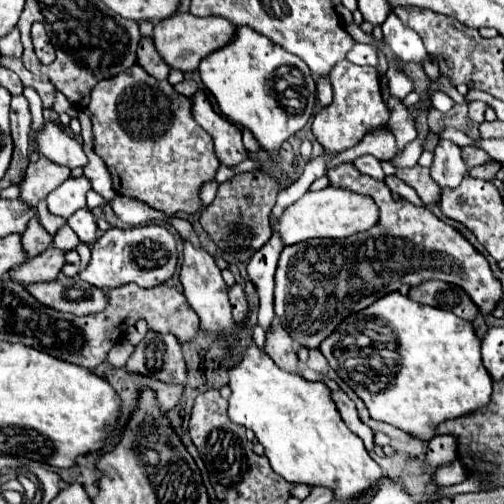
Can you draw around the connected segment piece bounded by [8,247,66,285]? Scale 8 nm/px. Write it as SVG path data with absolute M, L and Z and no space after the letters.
M50 247L46 249L42 255L14 267L8 271L10 279L18 281L18 283L40 283L40 281L54 281L58 277L58 273L62 271L66 259L64 259L64 251Z

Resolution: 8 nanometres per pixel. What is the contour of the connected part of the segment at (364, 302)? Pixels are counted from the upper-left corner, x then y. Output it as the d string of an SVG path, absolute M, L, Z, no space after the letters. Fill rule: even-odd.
M344 163L332 171L328 171L328 179L336 187L344 187L362 195L370 195L376 205L380 207L380 221L376 227L346 237L346 239L310 239L296 245L290 245L282 251L278 269L276 269L276 289L274 289L274 311L280 319L282 327L288 331L292 341L306 349L318 349L320 343L334 333L334 329L350 315L358 313L366 307L370 307L380 297L396 291L400 285L418 285L426 279L442 279L446 283L454 283L462 287L478 311L486 317L490 315L496 305L502 299L502 285L492 275L490 265L484 255L480 255L456 229L440 221L436 215L432 215L426 207L416 207L406 199L392 197L390 189L384 185L384 181L376 181L370 175L358 173L358 169L352 163Z

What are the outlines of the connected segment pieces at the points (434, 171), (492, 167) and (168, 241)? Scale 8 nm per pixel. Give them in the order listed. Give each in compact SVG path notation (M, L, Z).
M438 141L436 149L434 149L434 163L430 167L430 175L432 179L438 183L440 191L442 189L456 189L462 181L462 177L466 175L468 167L462 159L462 151L460 145L452 143L452 141Z
M492 161L492 163L486 163L486 165L482 165L482 167L474 167L474 169L470 169L468 175L474 177L474 179L492 181L492 179L496 179L496 173L498 173L498 171L500 171L500 165L498 165L496 161Z
M140 225L130 229L108 229L98 241L92 245L92 259L84 271L80 271L80 279L98 287L112 289L126 283L136 283L144 289L166 283L178 265L178 249L174 235L164 225Z

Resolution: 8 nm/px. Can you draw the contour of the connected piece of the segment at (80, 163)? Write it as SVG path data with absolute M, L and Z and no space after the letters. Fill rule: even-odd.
M46 123L44 131L38 133L38 153L48 157L54 163L66 165L70 169L86 167L88 157L78 141L74 141L62 127L56 123Z

